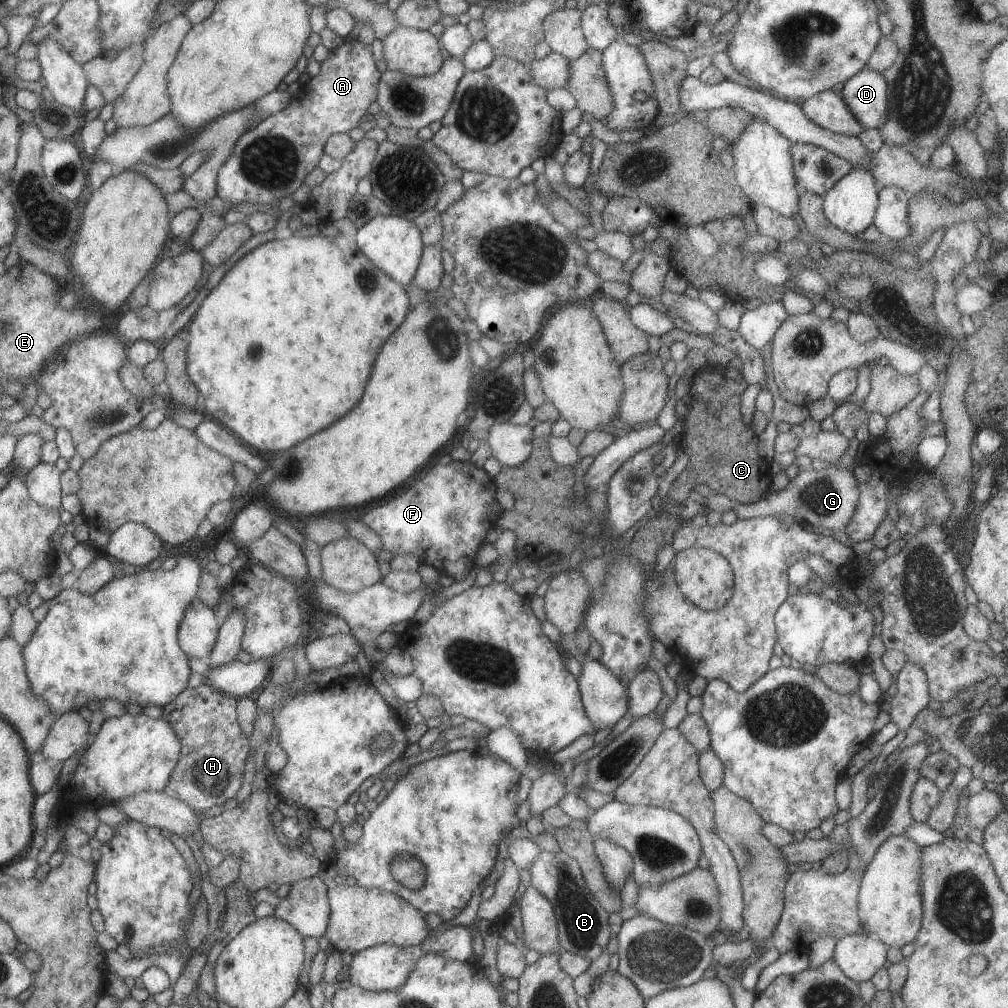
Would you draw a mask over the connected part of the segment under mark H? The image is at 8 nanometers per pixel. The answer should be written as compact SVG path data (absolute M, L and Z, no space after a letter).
M203 681L197 687L185 687L162 708L161 719L173 729L181 745L181 754L163 792L183 801L200 815L235 798L243 782L245 757L250 752L248 738L237 724L236 701Z

